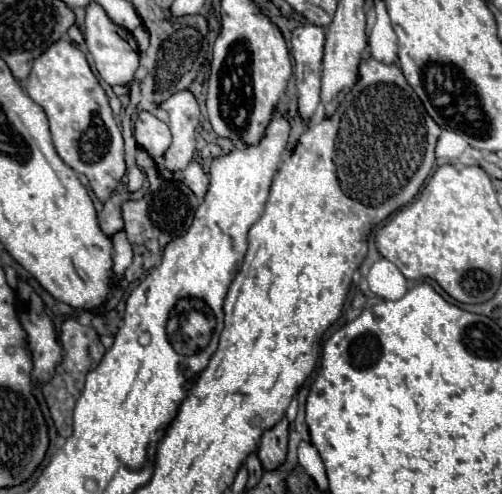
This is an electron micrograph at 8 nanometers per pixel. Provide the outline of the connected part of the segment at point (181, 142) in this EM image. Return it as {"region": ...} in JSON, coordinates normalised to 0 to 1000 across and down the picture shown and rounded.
{"region":[[[357,184],[357,188],[341,192],[337,200],[329,200],[317,217],[337,229],[337,261],[341,261],[341,273],[345,273],[345,289],[329,306],[329,338],[337,346],[369,342],[388,314],[388,261],[396,253],[396,213],[376,184]]]}

